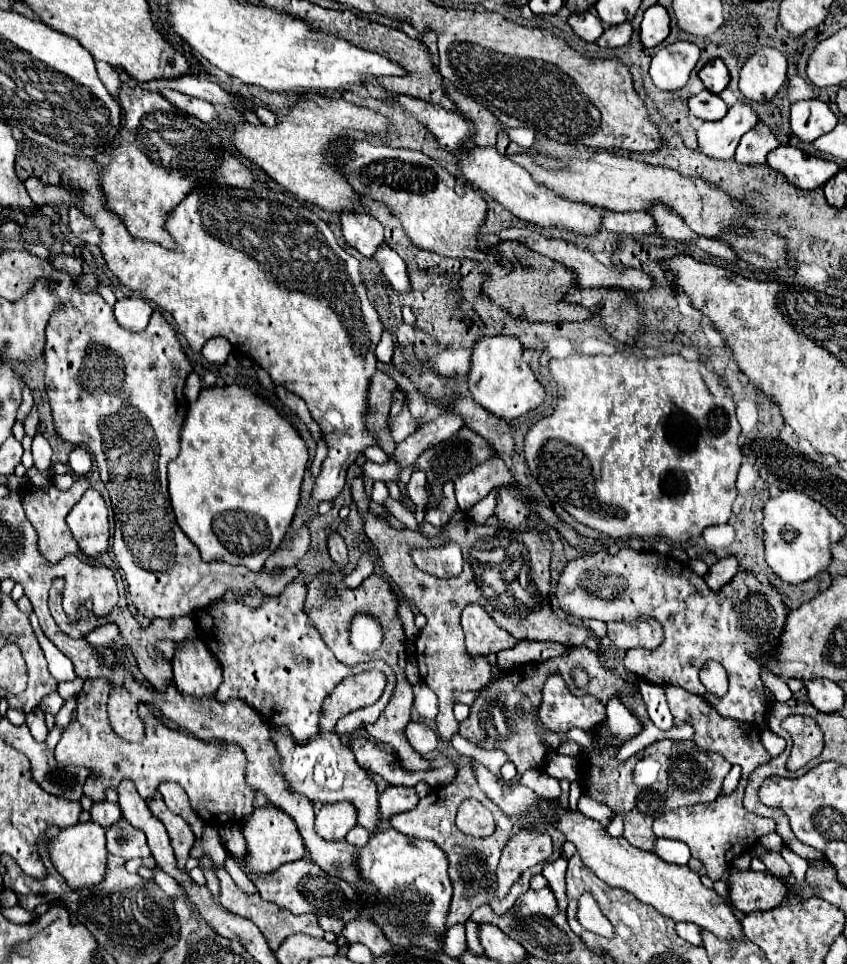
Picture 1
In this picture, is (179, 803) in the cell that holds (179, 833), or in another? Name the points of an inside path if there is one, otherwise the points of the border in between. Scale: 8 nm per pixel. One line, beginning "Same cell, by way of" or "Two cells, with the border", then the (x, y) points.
Two cells, with the border (162, 800), (171, 812), (185, 819), (185, 822), (192, 828), (197, 840)

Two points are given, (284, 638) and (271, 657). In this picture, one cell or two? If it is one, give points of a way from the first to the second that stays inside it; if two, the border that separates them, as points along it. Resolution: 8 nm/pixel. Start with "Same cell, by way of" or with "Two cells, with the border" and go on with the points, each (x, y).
Same cell, by way of (276, 648)

